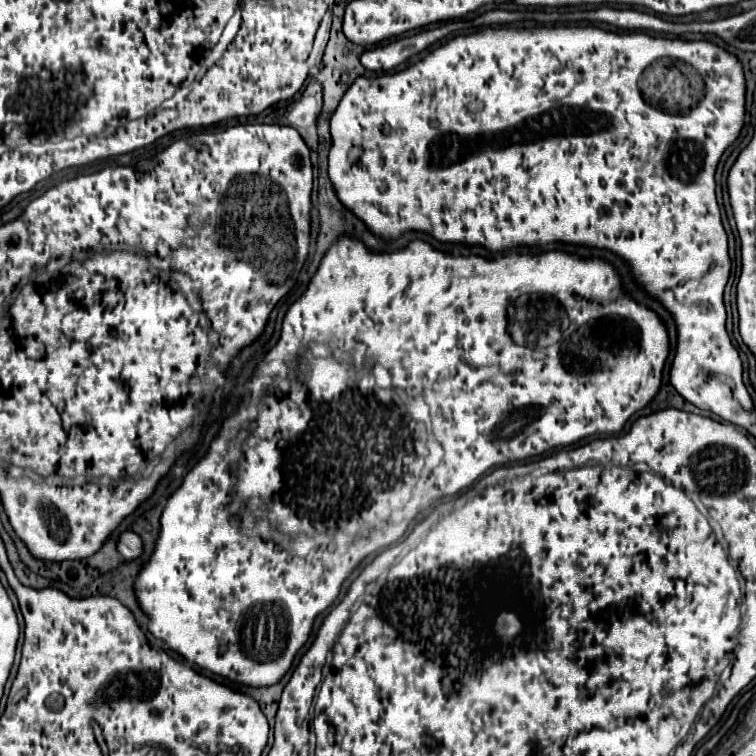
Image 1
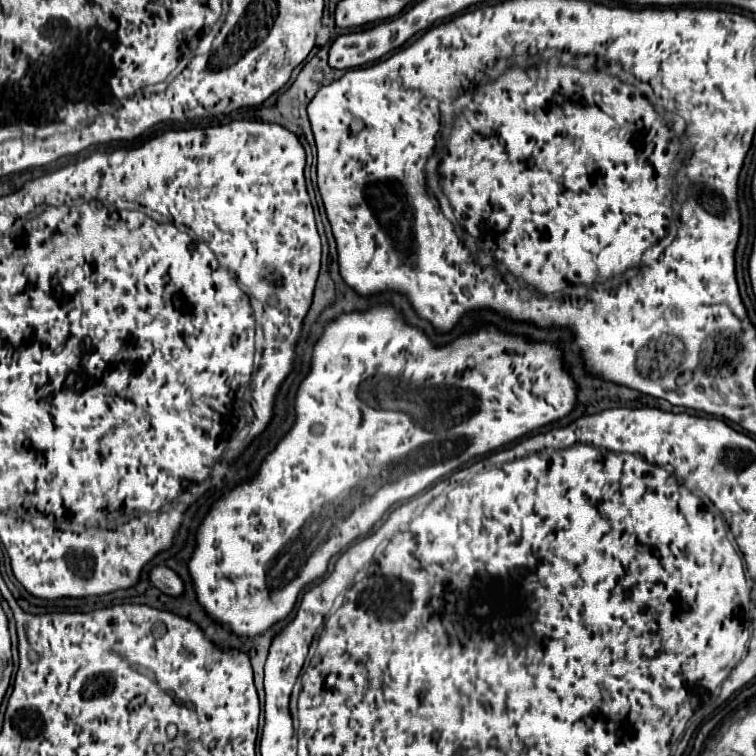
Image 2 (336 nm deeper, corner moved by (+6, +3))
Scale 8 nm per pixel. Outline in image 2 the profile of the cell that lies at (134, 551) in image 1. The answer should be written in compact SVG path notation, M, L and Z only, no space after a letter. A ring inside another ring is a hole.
M156 566L150 572L150 580L156 588L160 588L168 596L182 596L184 594L184 582L180 580L180 576L174 570L170 570L166 566Z

